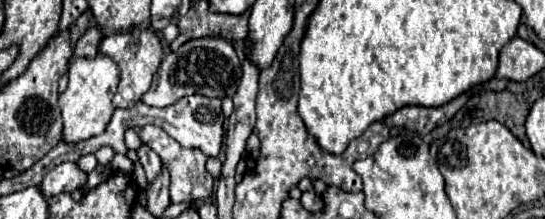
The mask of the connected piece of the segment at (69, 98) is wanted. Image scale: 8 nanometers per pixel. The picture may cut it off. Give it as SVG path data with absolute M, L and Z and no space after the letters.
M103 55L93 59L75 59L69 65L69 85L59 95L59 109L63 117L63 141L79 143L89 137L97 137L105 131L111 121L111 97L119 83L119 67Z

